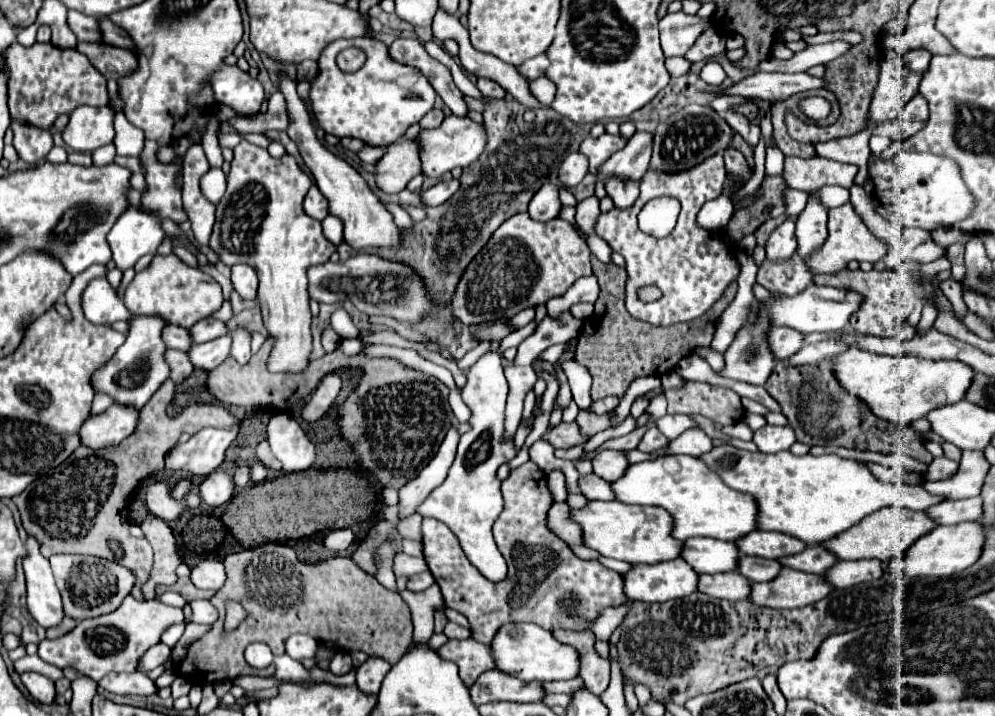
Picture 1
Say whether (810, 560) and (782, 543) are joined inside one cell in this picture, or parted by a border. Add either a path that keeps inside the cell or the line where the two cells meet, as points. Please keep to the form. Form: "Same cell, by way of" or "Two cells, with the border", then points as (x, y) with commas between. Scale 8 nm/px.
Two cells, with the border (779, 560), (785, 557), (792, 557), (794, 554), (803, 553), (803, 551), (807, 549), (808, 546)

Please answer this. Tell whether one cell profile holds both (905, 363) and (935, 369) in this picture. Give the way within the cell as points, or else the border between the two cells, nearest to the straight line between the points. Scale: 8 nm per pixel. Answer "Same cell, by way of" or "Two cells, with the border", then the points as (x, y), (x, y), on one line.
Same cell, by way of (920, 369)

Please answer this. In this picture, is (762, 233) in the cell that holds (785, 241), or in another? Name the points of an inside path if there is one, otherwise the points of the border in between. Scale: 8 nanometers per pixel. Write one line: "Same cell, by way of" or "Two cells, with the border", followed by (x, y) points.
Two cells, with the border (765, 246), (768, 243), (769, 237), (772, 235), (772, 232), (778, 226), (780, 226), (780, 224), (783, 224), (786, 220), (789, 219)

